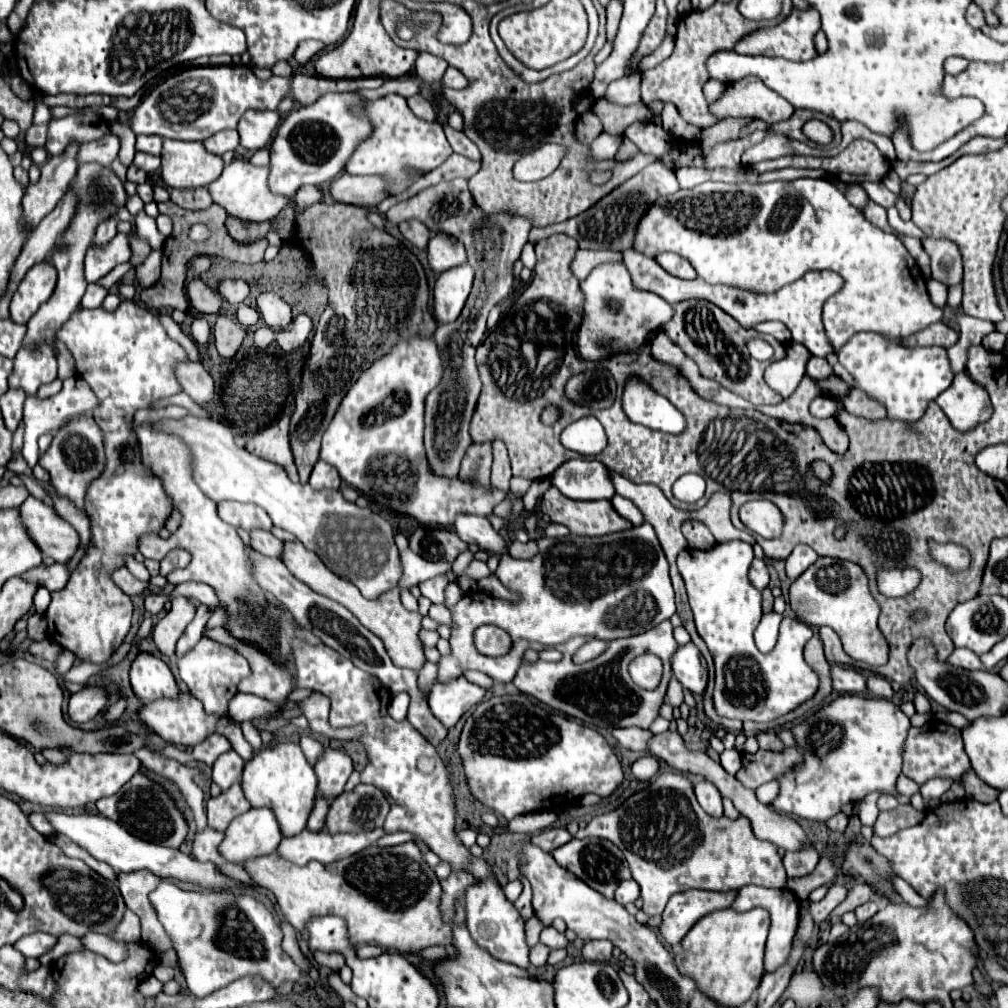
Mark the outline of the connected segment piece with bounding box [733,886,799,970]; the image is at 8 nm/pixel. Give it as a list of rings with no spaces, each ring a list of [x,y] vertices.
[[[743,886],[741,890],[737,890],[733,910],[747,912],[757,906],[769,910],[769,914],[771,914],[771,930],[769,930],[769,938],[767,938],[767,946],[765,946],[765,968],[773,970],[773,966],[779,966],[781,962],[785,962],[785,954],[789,954],[789,950],[791,950],[791,940],[793,940],[793,934],[795,934],[797,922],[799,922],[799,900],[787,888],[771,890],[771,888],[761,888],[761,886]]]

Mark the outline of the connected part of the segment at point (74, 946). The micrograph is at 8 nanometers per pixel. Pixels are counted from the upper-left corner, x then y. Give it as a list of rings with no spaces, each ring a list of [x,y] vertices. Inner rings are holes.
[[[61,934],[61,936],[57,938],[57,944],[55,944],[47,954],[43,954],[39,960],[41,960],[43,966],[49,966],[49,964],[53,964],[57,958],[61,958],[63,954],[69,954],[69,950],[79,950],[79,948],[81,948],[81,942],[79,942],[75,936],[71,936],[71,934]]]

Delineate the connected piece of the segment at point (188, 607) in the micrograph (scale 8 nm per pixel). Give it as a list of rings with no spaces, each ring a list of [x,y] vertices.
[[[178,596],[172,599],[169,614],[153,628],[153,640],[157,648],[171,656],[175,652],[175,644],[185,630],[185,626],[195,617],[196,609],[187,597]]]

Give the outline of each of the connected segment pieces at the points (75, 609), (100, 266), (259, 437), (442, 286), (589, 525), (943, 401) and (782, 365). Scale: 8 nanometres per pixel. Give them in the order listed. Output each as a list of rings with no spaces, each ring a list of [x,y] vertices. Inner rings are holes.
[[[123,300],[113,312],[105,308],[79,310],[67,326],[57,332],[57,340],[67,346],[75,360],[77,376],[89,384],[99,400],[93,418],[103,430],[105,470],[87,486],[85,514],[91,522],[91,542],[71,572],[67,586],[51,592],[51,604],[45,612],[47,636],[61,642],[61,646],[71,650],[79,660],[101,664],[125,640],[133,618],[133,602],[117,588],[113,572],[125,566],[125,556],[139,552],[143,536],[159,534],[173,512],[173,502],[161,478],[141,460],[141,448],[131,422],[137,410],[151,410],[153,402],[183,392],[175,368],[187,360],[187,352],[167,336],[157,316],[131,300]],[[127,448],[135,452],[133,460],[125,458],[123,452]]]
[[[117,234],[111,242],[95,246],[91,244],[85,256],[85,280],[97,282],[107,272],[111,272],[117,264],[123,264],[131,258],[131,248],[127,244],[125,234]]]
[[[283,416],[277,424],[269,426],[263,432],[249,438],[245,448],[259,458],[281,464],[287,470],[289,478],[293,482],[299,482],[297,468],[295,468],[293,454],[291,454],[291,446],[289,446],[289,416]]]
[[[469,264],[455,266],[439,274],[433,290],[435,318],[439,324],[457,320],[471,292],[473,280],[475,280],[475,270]]]
[[[555,486],[543,494],[541,512],[547,514],[551,522],[567,526],[577,536],[605,536],[631,528],[631,522],[621,518],[609,500],[571,500],[565,498]]]
[[[965,372],[957,374],[953,384],[941,392],[935,402],[947,414],[951,424],[961,432],[987,420],[991,414],[991,406],[985,406],[989,404],[985,388],[971,382]]]
[[[789,342],[787,346],[787,356],[779,362],[773,362],[765,370],[765,380],[767,384],[777,390],[783,398],[789,398],[793,394],[793,388],[797,388],[797,382],[805,376],[805,366],[811,354],[801,346],[799,342]]]

